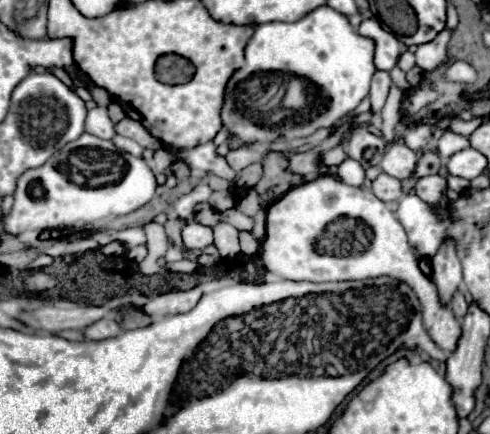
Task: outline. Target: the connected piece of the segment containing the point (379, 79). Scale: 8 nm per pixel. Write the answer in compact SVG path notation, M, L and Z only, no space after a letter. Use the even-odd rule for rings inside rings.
M377 71L373 75L373 83L371 83L371 111L375 113L375 117L381 117L381 109L385 105L385 99L389 95L391 89L391 77L387 71Z

